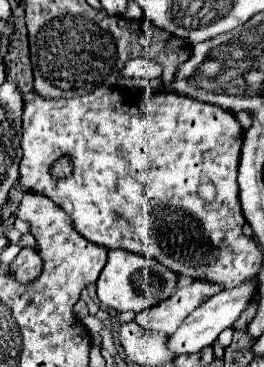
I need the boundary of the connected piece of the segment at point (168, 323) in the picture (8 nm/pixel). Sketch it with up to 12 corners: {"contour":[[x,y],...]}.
{"contour":[[195,280],[139,312],[147,330],[171,336],[219,284]]}

